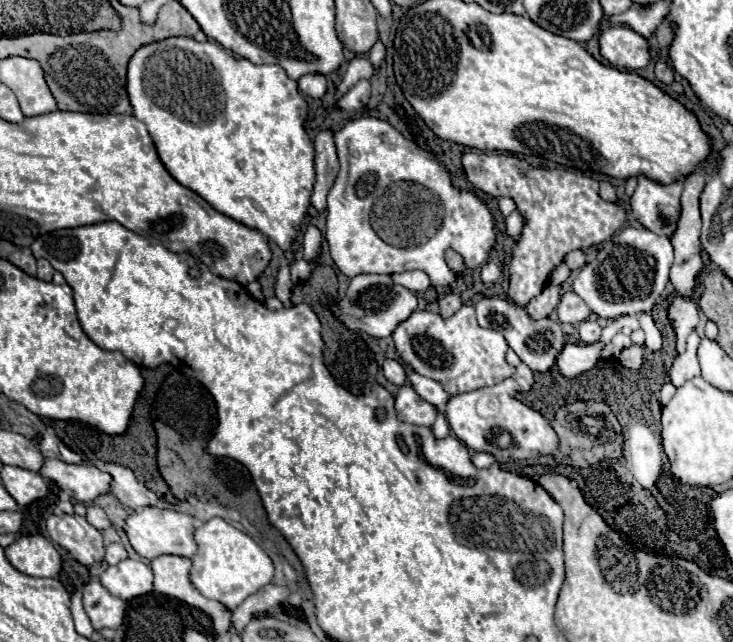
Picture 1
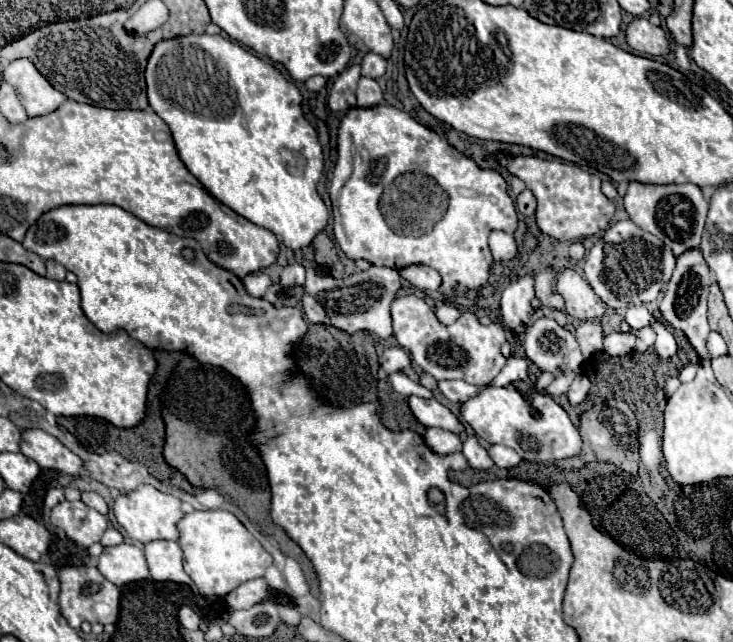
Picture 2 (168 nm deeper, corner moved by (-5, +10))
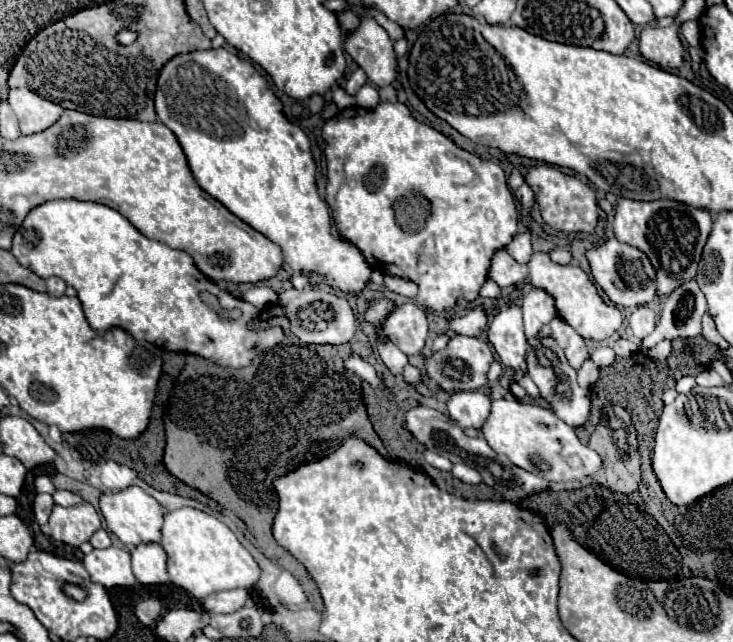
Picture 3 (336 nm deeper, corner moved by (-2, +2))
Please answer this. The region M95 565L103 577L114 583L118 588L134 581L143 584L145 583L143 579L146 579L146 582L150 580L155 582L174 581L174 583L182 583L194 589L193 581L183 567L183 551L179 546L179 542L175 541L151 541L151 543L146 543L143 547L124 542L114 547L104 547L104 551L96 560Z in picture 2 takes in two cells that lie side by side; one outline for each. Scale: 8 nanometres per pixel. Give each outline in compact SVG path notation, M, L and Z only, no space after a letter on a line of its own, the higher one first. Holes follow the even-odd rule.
M151 541L143 546L143 550L150 571L149 581L174 581L194 589L193 581L183 567L183 551L179 542Z
M120 543L114 547L104 547L95 563L105 579L118 588L134 581L145 583L149 581L150 571L144 555L143 547Z

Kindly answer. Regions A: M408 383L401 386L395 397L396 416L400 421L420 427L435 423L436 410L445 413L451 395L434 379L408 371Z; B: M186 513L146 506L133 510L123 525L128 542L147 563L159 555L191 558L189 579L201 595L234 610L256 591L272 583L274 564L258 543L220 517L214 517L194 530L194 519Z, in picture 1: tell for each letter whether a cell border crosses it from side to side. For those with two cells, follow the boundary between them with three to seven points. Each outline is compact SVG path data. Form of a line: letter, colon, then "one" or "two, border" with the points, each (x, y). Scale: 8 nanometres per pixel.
A: two, border (408, 382), (417, 394), (435, 407)
B: two, border (194, 530), (192, 535), (195, 543), (195, 553), (191, 558)

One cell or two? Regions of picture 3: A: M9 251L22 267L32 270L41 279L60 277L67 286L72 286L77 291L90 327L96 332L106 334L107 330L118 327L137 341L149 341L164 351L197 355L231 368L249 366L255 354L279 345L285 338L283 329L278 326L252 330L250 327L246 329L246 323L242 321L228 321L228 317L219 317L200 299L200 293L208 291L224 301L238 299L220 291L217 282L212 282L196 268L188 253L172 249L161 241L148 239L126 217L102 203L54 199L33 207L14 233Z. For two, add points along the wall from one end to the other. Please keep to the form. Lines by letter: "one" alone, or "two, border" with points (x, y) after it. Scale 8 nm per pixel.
A: one

